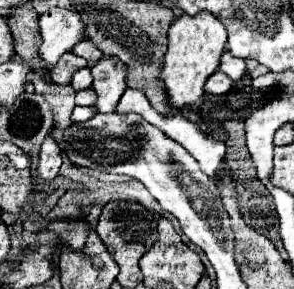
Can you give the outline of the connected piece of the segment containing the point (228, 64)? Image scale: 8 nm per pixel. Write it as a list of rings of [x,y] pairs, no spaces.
[[[226,50],[226,52],[222,54],[222,58],[220,58],[220,70],[222,70],[224,74],[228,74],[232,80],[240,80],[240,78],[246,74],[244,60],[232,56],[228,50]]]

